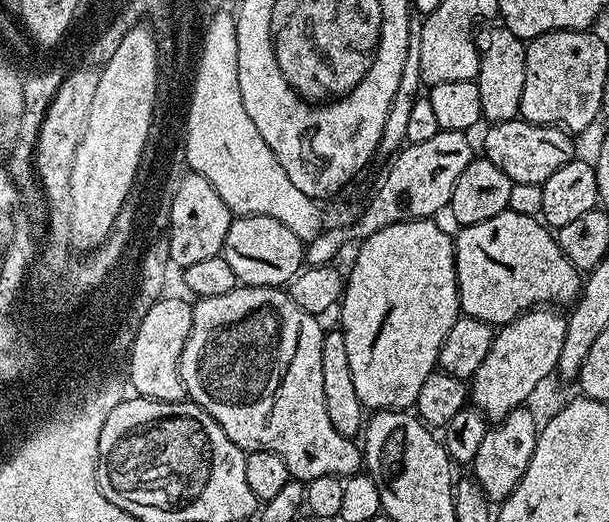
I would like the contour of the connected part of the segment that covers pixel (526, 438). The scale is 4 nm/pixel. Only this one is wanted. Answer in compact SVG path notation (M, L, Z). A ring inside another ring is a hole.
M527 406L514 409L506 418L489 426L486 437L482 437L482 446L470 465L471 474L493 504L499 505L508 498L518 481L522 481L522 473L526 473L526 465L530 465L530 457L534 457L538 422L528 410Z

